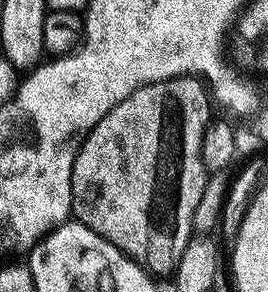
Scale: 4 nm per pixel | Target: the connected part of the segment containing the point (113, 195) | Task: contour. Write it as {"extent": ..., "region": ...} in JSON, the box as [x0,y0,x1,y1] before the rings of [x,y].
{"extent":[71,77,213,276],"region":[[[180,77],[137,89],[121,105],[101,117],[97,130],[87,132],[71,174],[71,215],[93,233],[143,266],[152,276],[170,276],[193,239],[193,213],[205,193],[209,172],[201,155],[201,139],[213,118],[213,99],[202,79]]]}

